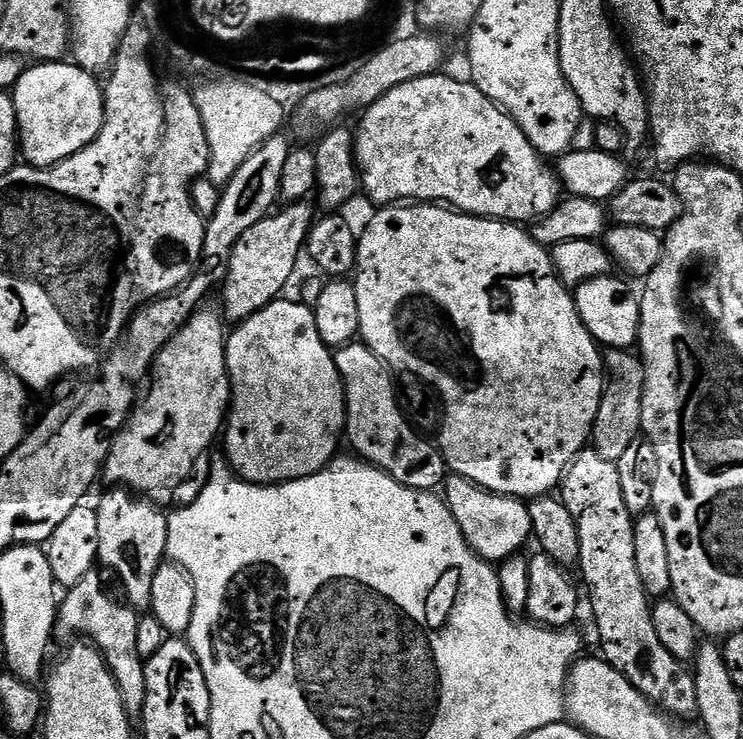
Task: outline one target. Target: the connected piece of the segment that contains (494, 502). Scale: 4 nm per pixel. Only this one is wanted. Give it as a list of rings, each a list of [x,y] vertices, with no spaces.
[[[449,475],[442,485],[442,499],[458,522],[466,542],[489,562],[503,562],[517,555],[527,540],[533,539],[528,504],[514,496],[487,492],[466,478]]]

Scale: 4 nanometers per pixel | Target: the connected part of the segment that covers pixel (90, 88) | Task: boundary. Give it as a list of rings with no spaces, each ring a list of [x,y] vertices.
[[[36,62],[18,78],[11,98],[16,104],[18,148],[33,168],[51,168],[78,154],[92,144],[104,125],[104,90],[93,73],[82,70],[74,62]]]

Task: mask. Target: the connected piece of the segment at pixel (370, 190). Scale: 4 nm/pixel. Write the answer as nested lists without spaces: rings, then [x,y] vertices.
[[[433,74],[423,76],[414,82],[406,82],[394,90],[390,90],[378,102],[374,102],[369,108],[363,109],[360,120],[360,129],[354,132],[356,145],[356,166],[360,170],[360,183],[363,195],[368,195],[376,203],[376,206],[396,206],[401,202],[439,202],[444,206],[451,206],[455,211],[463,212],[469,216],[482,216],[490,220],[503,220],[505,222],[535,222],[542,216],[548,216],[555,210],[562,199],[562,186],[557,175],[547,168],[545,157],[534,150],[534,146],[522,134],[503,108],[498,107],[493,100],[486,98],[482,90],[478,90],[475,84],[455,80],[445,74]]]

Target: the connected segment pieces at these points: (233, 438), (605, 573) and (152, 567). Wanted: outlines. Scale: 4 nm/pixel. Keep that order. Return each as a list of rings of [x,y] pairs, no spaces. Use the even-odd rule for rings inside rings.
[[[277,298],[271,304],[267,304],[262,310],[258,310],[248,320],[239,321],[236,328],[231,329],[226,340],[226,355],[228,358],[228,376],[232,380],[232,403],[226,417],[226,431],[222,436],[226,459],[233,472],[249,484],[287,484],[289,480],[301,480],[303,476],[313,476],[314,473],[322,471],[327,464],[332,463],[337,455],[336,447],[340,444],[340,436],[346,432],[346,397],[344,394],[344,381],[340,378],[340,372],[336,368],[333,349],[322,342],[318,334],[318,322],[315,311],[304,304],[295,304],[292,300]]]
[[[591,446],[585,447],[568,465],[558,485],[558,496],[566,510],[570,510],[574,526],[578,526],[579,579],[586,593],[587,607],[588,604],[592,607],[603,659],[617,668],[661,712],[672,718],[695,717],[698,706],[695,675],[684,669],[687,668],[685,661],[670,654],[654,630],[652,604],[648,591],[642,586],[642,578],[638,578],[634,558],[636,521],[630,510],[626,510],[616,461],[602,458]]]
[[[123,486],[108,491],[112,492],[106,493],[96,508],[99,567],[120,583],[125,596],[123,599],[131,607],[137,610],[151,609],[154,574],[165,563],[168,550],[168,516],[160,513],[155,503],[137,498]]]

